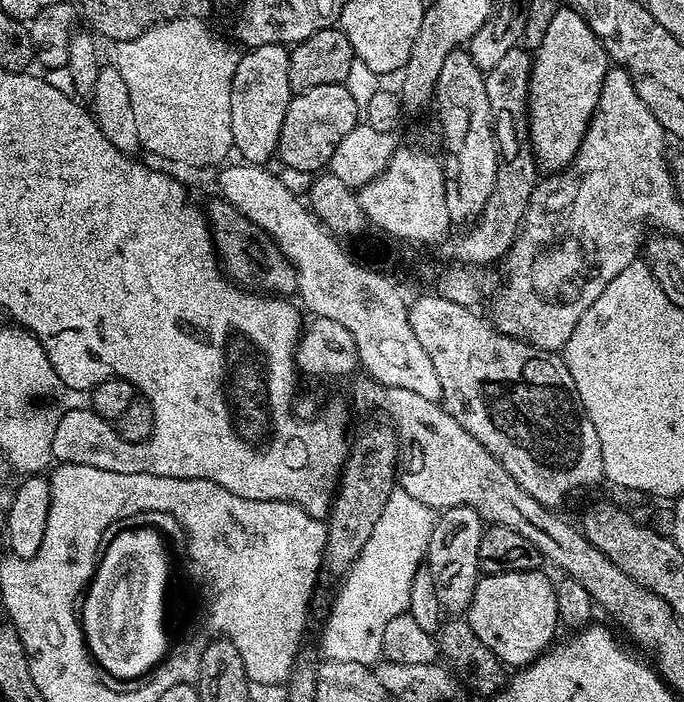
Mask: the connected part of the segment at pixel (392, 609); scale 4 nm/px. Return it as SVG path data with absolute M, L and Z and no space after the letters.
M396 486L388 495L382 514L358 558L339 581L336 601L328 612L328 621L320 632L320 648L325 661L358 662L375 665L382 656L382 630L390 618L408 611L410 586L416 572L421 571L434 523L433 509L410 498Z

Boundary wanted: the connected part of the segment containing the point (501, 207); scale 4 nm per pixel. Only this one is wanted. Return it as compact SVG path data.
M517 46L503 55L489 72L483 73L486 100L489 102L494 128L500 139L496 157L496 184L483 210L467 229L469 232L452 248L461 265L481 266L480 264L492 264L495 260L496 263L503 261L512 249L512 243L516 241L520 223L524 220L524 211L527 210L528 202L532 199L532 190L538 183L538 165L526 151L525 145L523 148L516 141L516 128L512 125L512 119L516 116L516 104L523 105L528 98L528 73L531 68L529 53L523 47Z

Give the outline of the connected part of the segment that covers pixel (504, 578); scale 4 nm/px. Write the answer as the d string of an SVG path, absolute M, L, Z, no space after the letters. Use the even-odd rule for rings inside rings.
M544 570L481 575L474 586L474 598L466 619L478 642L482 642L482 646L486 646L501 664L512 670L525 668L547 652L557 639L556 628L560 619L553 581L548 581Z

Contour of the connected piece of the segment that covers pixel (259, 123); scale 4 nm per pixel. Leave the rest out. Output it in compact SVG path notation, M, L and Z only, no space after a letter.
M263 44L247 49L241 55L234 70L230 86L230 130L232 131L233 149L245 163L265 165L271 155L275 155L278 138L282 130L282 118L286 118L288 103L294 95L288 78L289 49L283 44Z

